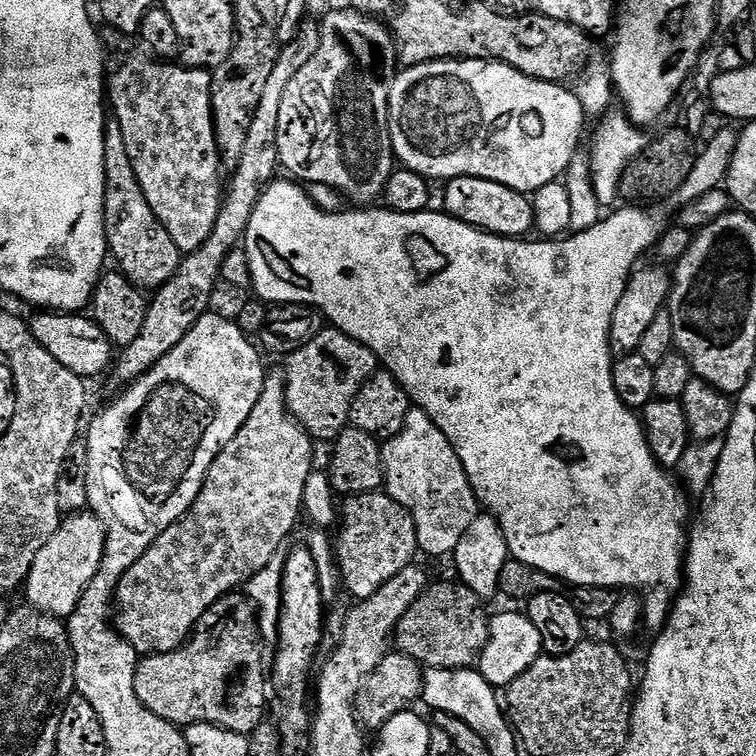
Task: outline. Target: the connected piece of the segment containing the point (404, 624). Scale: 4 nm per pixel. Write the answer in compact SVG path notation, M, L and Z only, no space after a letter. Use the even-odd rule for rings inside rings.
M433 583L416 599L414 606L402 614L394 633L395 651L414 658L424 668L470 668L477 663L488 640L490 612L484 609L485 601L474 590L462 583Z

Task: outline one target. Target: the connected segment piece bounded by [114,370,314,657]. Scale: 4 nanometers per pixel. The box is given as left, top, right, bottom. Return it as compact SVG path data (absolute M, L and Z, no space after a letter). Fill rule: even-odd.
M269 371L264 378L262 394L258 394L258 402L254 402L254 410L250 410L250 418L246 418L242 430L238 430L238 434L233 440L220 451L218 458L214 458L214 462L204 479L202 490L198 494L196 501L190 506L190 510L178 522L171 524L150 545L146 550L146 554L142 554L142 558L138 558L138 562L134 562L134 566L130 566L130 570L126 570L126 574L118 582L114 597L114 623L117 632L126 638L126 642L130 642L130 646L134 646L137 654L145 657L153 656L154 654L177 652L181 646L188 643L189 636L196 629L196 623L200 621L202 614L206 614L206 610L210 610L210 606L214 606L214 602L218 602L230 592L237 591L241 586L247 585L252 576L258 574L258 570L265 568L278 555L281 551L280 547L284 544L284 539L295 530L296 519L301 519L302 516L306 478L314 471L312 447L314 447L314 441L309 436L308 431L288 413L283 371Z

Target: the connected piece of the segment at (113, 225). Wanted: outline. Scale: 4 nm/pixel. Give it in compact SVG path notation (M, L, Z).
M115 120L105 123L104 161L106 162L104 225L111 259L113 261L116 259L115 267L124 273L125 278L134 287L141 290L158 289L166 282L170 282L170 278L174 278L182 253L178 246L174 246L166 226L158 222L158 214L150 210L150 202L146 202L146 194L142 194L138 174L134 174L134 166L130 166L130 154L126 150L126 142L123 141L121 124Z

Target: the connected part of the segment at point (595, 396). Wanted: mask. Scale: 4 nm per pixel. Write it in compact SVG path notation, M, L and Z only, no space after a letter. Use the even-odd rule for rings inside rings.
M277 178L264 189L264 193L260 196L260 203L256 205L254 214L250 218L250 226L244 232L242 246L248 255L248 265L250 266L250 274L252 275L251 291L264 304L268 306L279 306L282 304L307 304L308 307L316 309L317 313L324 316L329 325L333 328L339 328L345 332L350 338L354 338L358 342L362 342L362 346L366 346L376 356L377 361L387 371L391 372L396 377L396 381L406 390L409 400L412 401L415 407L422 409L428 417L434 422L434 426L438 426L438 430L442 430L442 434L446 434L446 438L450 442L450 446L454 446L454 454L458 454L458 458L462 462L462 466L468 475L470 486L474 490L477 501L484 504L490 515L499 522L501 530L504 531L504 537L508 543L508 550L513 560L521 560L526 566L542 570L546 574L556 576L559 580L564 580L566 583L577 588L614 588L617 590L641 590L640 588L652 588L652 592L643 593L642 596L642 616L652 627L652 630L659 630L664 627L664 623L668 620L668 613L672 610L672 605L676 602L676 597L680 595L680 589L684 582L684 566L686 563L686 528L684 532L684 523L688 520L688 503L689 497L686 495L683 487L674 479L673 473L669 469L662 467L654 458L654 454L650 454L650 446L648 439L644 433L644 425L640 423L639 415L633 409L628 408L622 402L622 398L618 398L618 390L614 390L614 378L612 377L612 361L614 353L610 346L610 322L614 318L614 309L618 306L618 298L622 298L622 294L626 290L628 280L632 277L634 269L641 263L640 256L644 256L655 249L656 244L660 241L661 236L666 231L666 223L660 216L651 216L648 212L642 212L638 206L624 206L628 208L620 208L617 212L609 214L605 220L600 220L597 224L589 226L585 232L580 232L577 236L573 234L565 235L563 238L509 238L506 236L494 236L491 232L483 232L480 228L472 228L469 224L464 224L461 220L456 220L453 216L449 216L443 210L429 210L419 212L418 214L402 214L401 212L392 212L389 208L383 206L364 206L359 210L345 210L338 213L323 212L318 205L314 203L307 191L299 183L293 182L288 178Z

